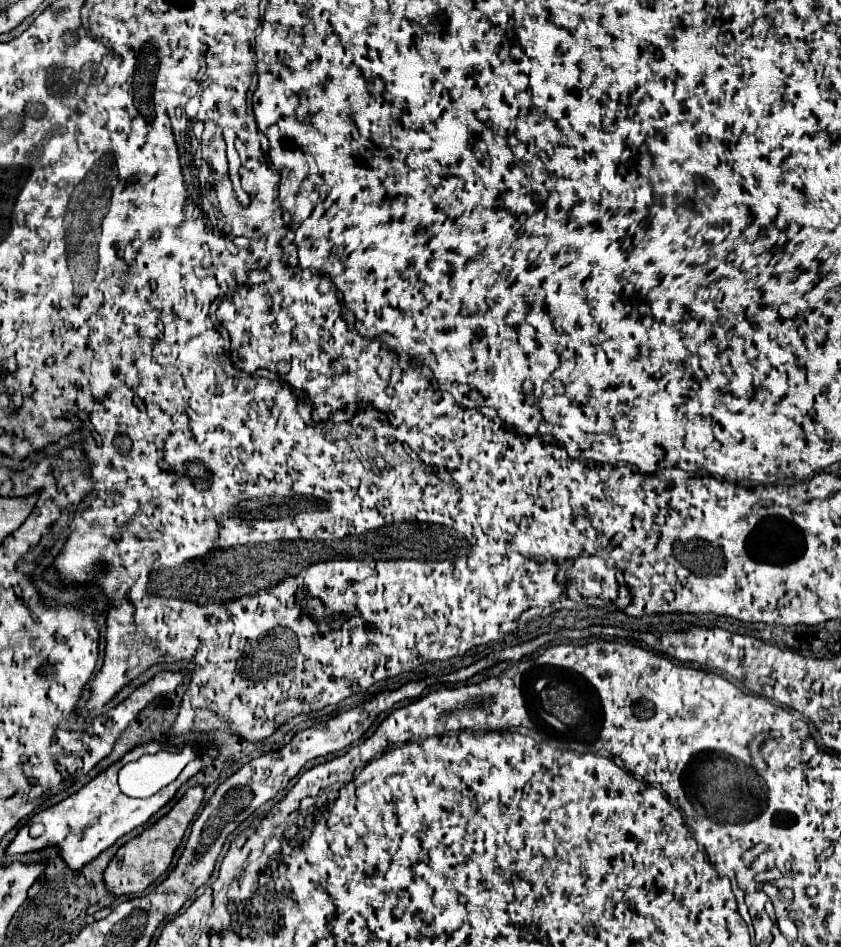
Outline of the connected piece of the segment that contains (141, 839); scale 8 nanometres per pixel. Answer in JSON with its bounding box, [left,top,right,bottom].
[104,787,204,897]

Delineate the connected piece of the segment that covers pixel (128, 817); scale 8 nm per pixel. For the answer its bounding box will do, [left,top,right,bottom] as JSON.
[6,741,214,869]

